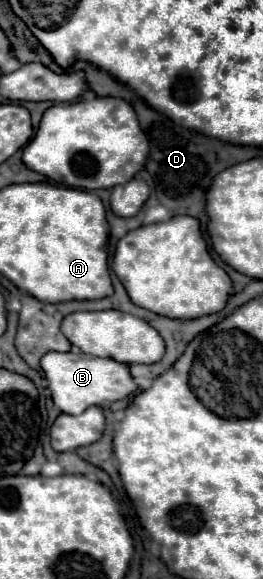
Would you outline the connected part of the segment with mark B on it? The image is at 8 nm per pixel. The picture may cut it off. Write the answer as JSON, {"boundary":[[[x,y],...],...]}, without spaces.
{"boundary":[[[49,351],[47,355],[43,355],[39,365],[45,373],[47,383],[49,383],[51,399],[53,399],[55,407],[61,413],[69,413],[69,415],[79,415],[91,405],[101,407],[105,403],[119,401],[137,389],[133,377],[129,373],[129,367],[125,363],[115,361],[115,359],[103,359],[103,357],[93,357],[93,355],[85,355],[85,353],[71,353],[71,351],[69,353]]]}

